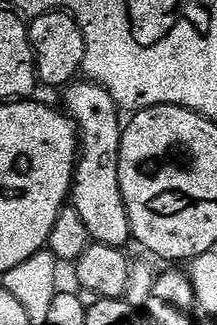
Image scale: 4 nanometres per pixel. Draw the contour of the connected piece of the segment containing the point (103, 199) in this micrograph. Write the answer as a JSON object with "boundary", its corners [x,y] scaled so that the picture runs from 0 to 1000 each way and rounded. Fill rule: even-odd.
{"boundary":[[[350,246],[286,289],[300,348],[346,378],[364,418],[346,551],[327,557],[318,600],[323,631],[341,634],[355,665],[373,665],[424,745],[581,760],[581,745],[599,748],[608,729],[548,551],[548,471],[576,397],[571,378],[548,378],[548,323],[530,317],[521,295],[502,295],[484,268],[415,246]]]}

